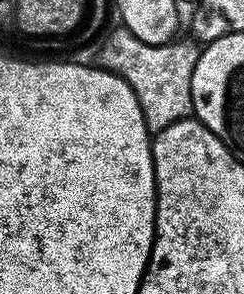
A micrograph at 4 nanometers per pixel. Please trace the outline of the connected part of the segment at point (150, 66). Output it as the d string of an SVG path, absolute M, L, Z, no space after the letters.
M116 27L116 31L103 43L106 66L125 81L129 81L133 93L137 93L147 130L154 133L169 129L173 121L188 118L192 114L191 82L193 69L199 60L200 44L195 41L172 41L161 45L145 45L145 41L137 41L137 37L130 35L126 27Z

